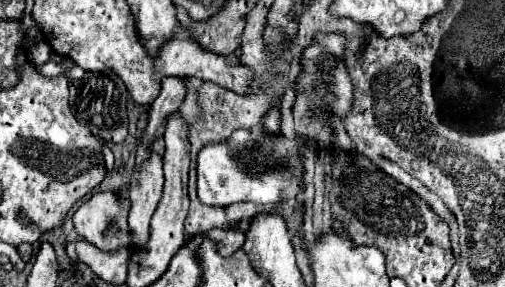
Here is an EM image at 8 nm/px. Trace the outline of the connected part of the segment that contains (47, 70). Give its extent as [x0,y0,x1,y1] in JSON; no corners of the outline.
[38,58,76,77]

